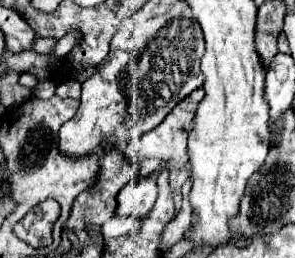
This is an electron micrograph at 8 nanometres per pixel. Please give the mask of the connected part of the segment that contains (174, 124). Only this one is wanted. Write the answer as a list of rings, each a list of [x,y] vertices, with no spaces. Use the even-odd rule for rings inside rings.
[[[199,88],[199,90],[195,90],[195,94],[191,94],[191,98],[185,98],[183,102],[179,102],[179,106],[175,106],[175,110],[171,110],[171,114],[167,114],[167,118],[155,130],[147,132],[139,142],[127,146],[125,158],[135,166],[139,162],[143,162],[145,158],[161,158],[169,166],[169,170],[181,170],[183,166],[187,166],[189,164],[187,138],[189,138],[189,132],[193,126],[197,104],[203,100],[203,96],[205,96],[205,90]]]

